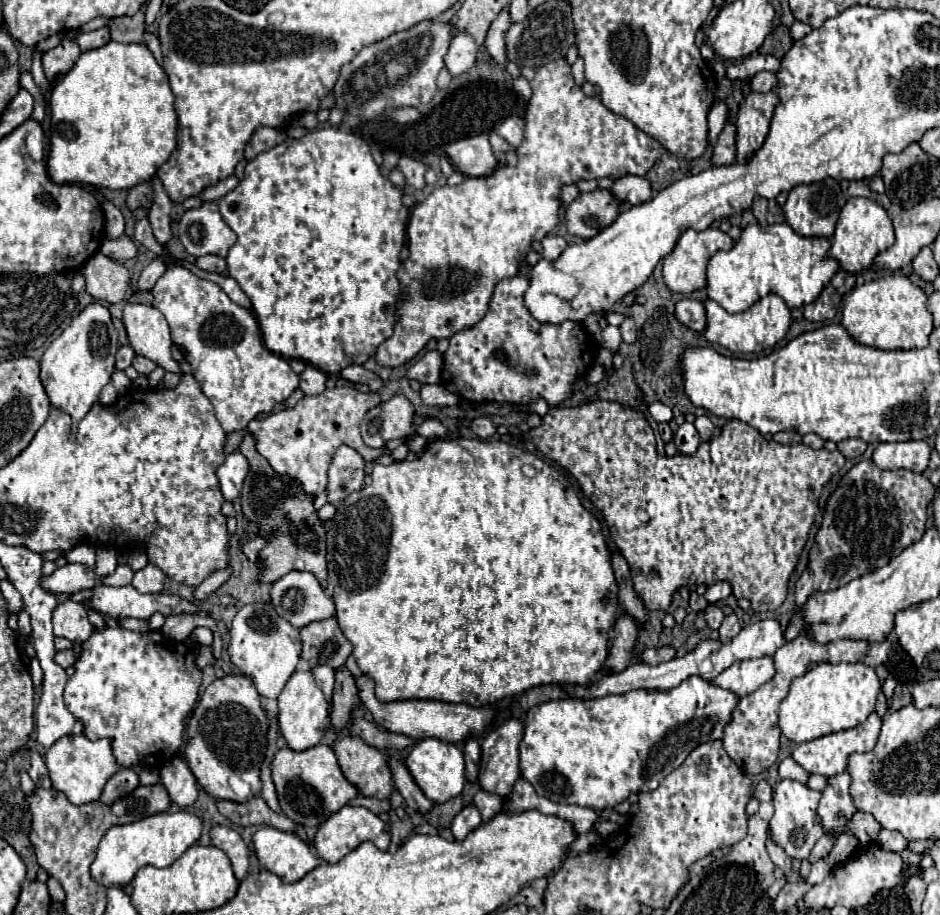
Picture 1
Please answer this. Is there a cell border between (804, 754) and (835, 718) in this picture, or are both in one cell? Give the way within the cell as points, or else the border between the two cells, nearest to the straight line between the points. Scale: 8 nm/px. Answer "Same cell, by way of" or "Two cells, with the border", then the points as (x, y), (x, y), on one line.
Two cells, with the border (798, 744), (812, 741), (817, 739), (817, 737), (823, 737), (823, 735), (829, 735), (829, 733), (853, 729), (853, 727), (864, 723), (874, 710)

